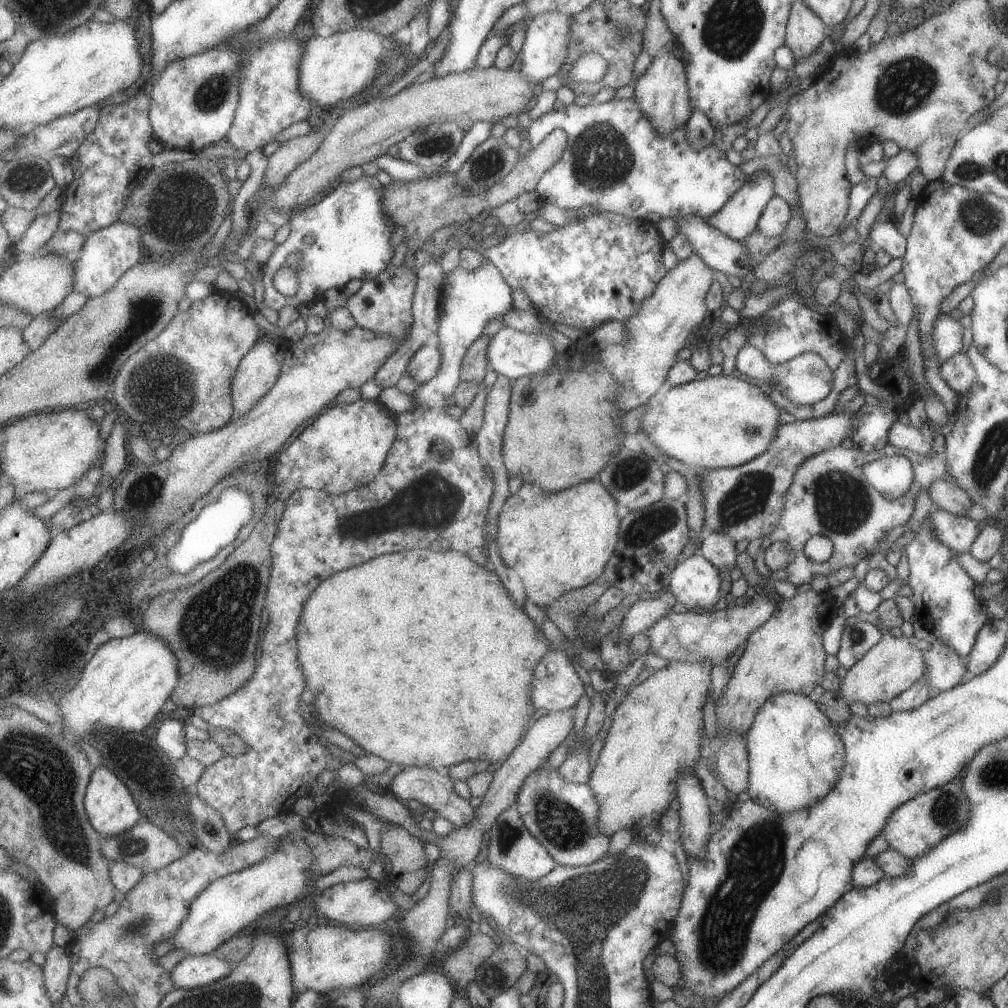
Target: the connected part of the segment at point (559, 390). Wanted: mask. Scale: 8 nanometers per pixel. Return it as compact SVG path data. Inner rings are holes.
M597 361L595 363L587 362L587 366L581 370L575 370L570 367L570 372L562 372L557 365L548 375L537 375L534 377L523 377L513 380L513 400L511 403L511 418L507 429L504 444L505 464L509 469L511 476L519 477L524 484L539 485L542 489L546 489L548 493L558 493L578 484L590 481L596 477L618 454L619 449L623 446L623 434L620 430L621 419L625 416L625 411L619 410L618 402L619 386L614 376L607 372Z

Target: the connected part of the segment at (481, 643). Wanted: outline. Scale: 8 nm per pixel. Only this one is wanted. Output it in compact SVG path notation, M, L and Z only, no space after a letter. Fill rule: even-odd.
M427 549L389 553L358 567L343 571L324 582L308 600L299 625L299 660L307 677L307 690L315 694L315 710L324 726L329 725L348 735L371 755L389 764L410 767L429 767L446 771L450 766L466 761L487 760L491 764L508 758L520 747L532 716L537 712L532 692L536 668L551 651L551 644L543 630L515 602L501 577L480 566L469 555L459 551L432 551Z

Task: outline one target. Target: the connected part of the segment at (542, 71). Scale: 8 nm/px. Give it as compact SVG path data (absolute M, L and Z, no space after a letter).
M543 13L536 17L528 28L527 40L522 50L521 72L529 77L532 85L538 85L558 75L569 60L571 27L573 18L565 13Z

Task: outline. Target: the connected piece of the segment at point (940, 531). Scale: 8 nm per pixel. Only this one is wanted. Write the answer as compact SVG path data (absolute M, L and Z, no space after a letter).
M935 507L928 518L938 541L956 552L969 552L982 530L982 525L969 517L960 517Z

